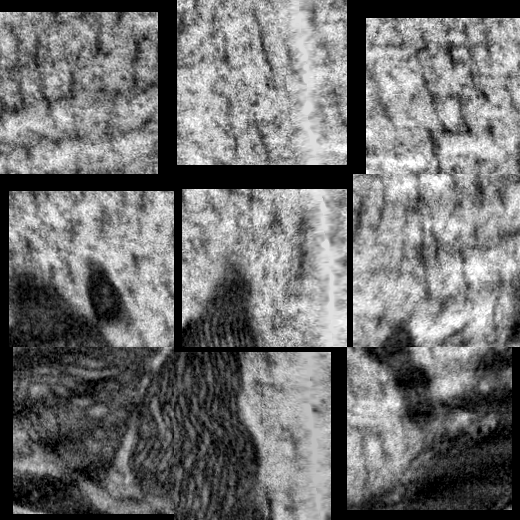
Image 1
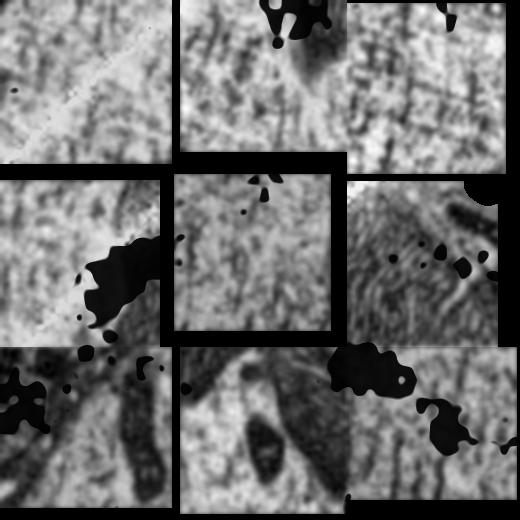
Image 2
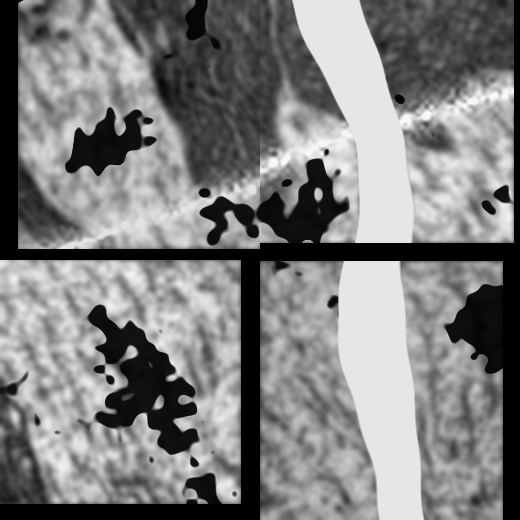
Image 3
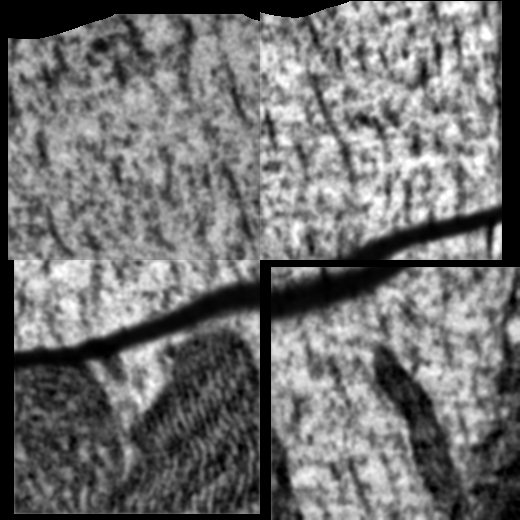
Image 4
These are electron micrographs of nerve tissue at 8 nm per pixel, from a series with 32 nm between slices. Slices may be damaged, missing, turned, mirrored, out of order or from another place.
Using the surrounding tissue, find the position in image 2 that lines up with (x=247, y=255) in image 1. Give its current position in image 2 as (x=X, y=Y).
(x=291, y=91)

